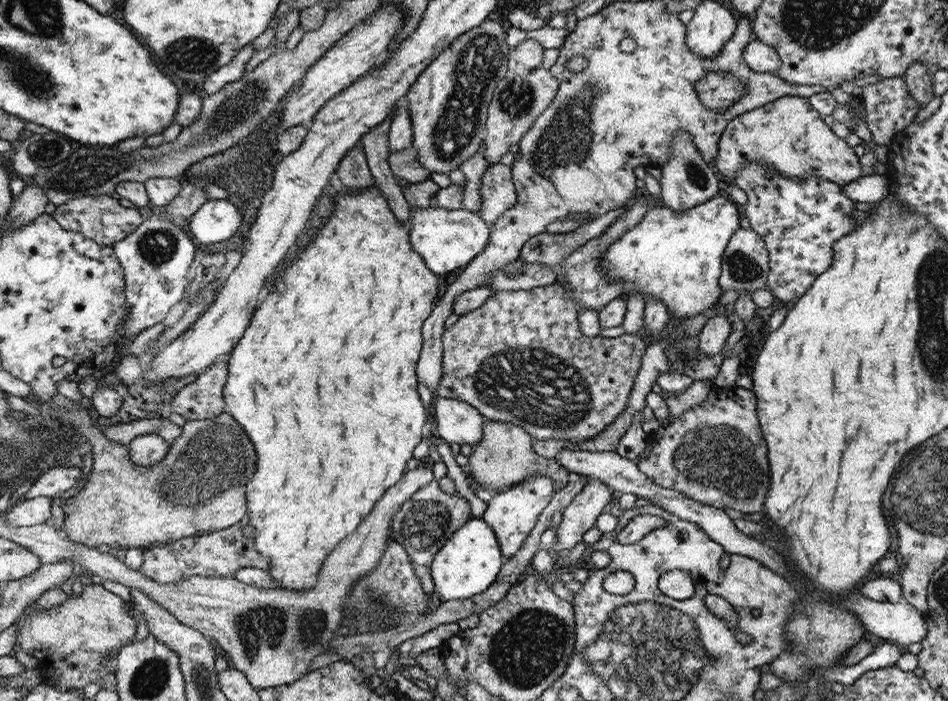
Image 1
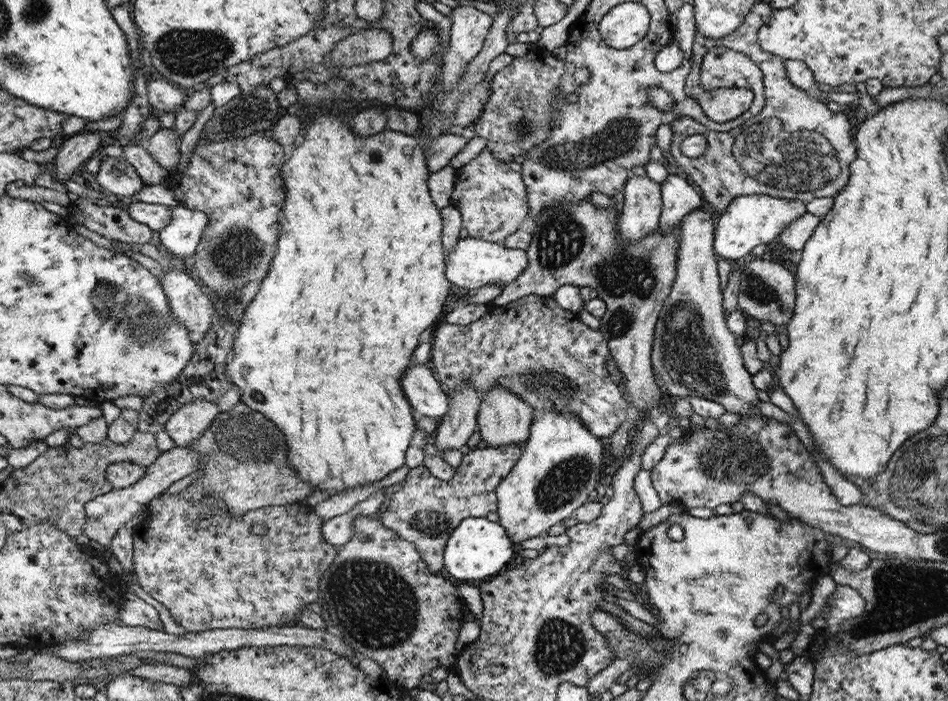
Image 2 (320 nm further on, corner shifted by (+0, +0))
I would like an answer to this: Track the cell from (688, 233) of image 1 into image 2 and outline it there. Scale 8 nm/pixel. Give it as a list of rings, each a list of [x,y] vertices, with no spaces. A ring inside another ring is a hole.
[[[766,195],[738,196],[727,206],[724,212],[716,215],[714,250],[718,260],[733,264],[738,258],[750,254],[756,246],[768,244],[778,238],[790,222],[798,220],[806,213],[806,204],[802,201],[773,198]]]

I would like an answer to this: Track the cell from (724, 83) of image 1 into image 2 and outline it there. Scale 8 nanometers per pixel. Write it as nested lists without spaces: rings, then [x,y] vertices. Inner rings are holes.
[[[756,3],[732,34],[715,39],[696,32],[694,37],[692,66],[684,90],[688,97],[700,94],[702,60],[706,53],[718,46],[746,54],[762,71],[765,87],[762,112],[730,132],[708,130],[696,120],[684,116],[676,118],[670,125],[672,141],[670,153],[665,157],[669,164],[679,168],[682,175],[692,178],[693,186],[716,214],[724,212],[738,196],[766,195],[805,203],[815,198],[834,197],[848,183],[849,166],[856,158],[849,116],[843,112],[834,113],[826,103],[812,100],[806,91],[798,89],[786,78],[784,59],[761,49],[758,31],[770,18],[773,9],[766,3]],[[694,134],[704,135],[708,146],[702,156],[687,158],[681,154],[681,142]]]

